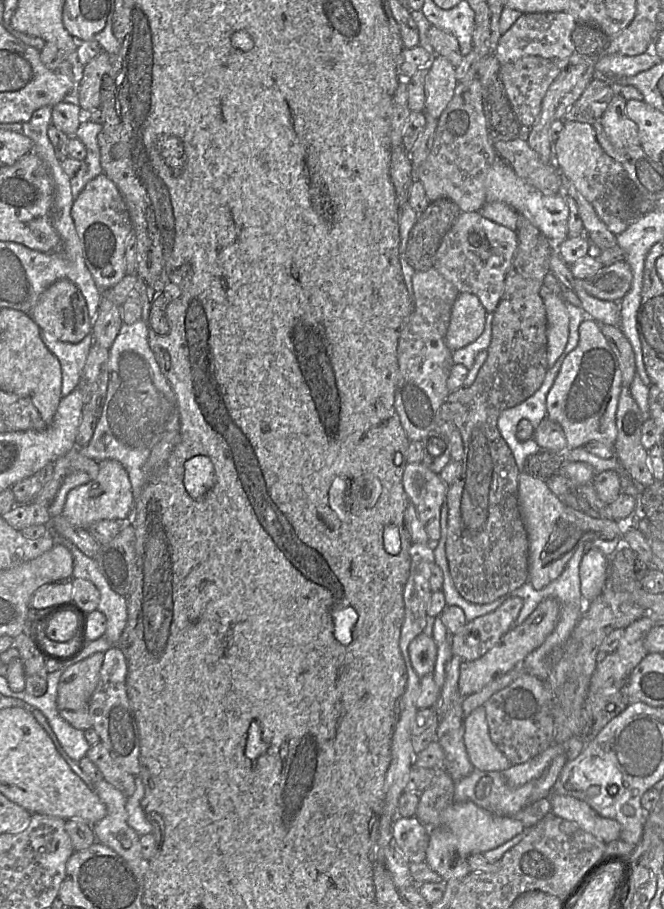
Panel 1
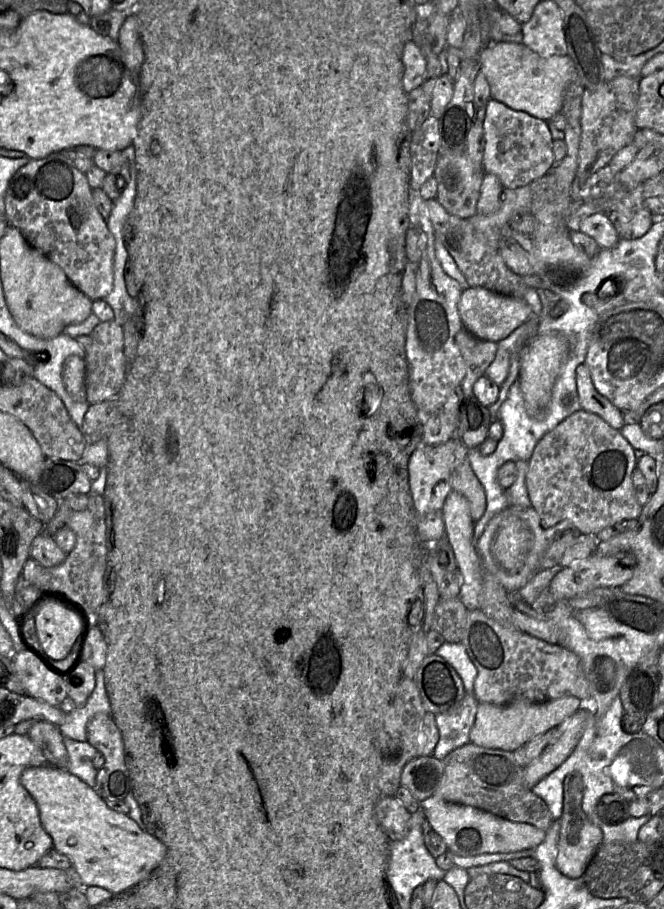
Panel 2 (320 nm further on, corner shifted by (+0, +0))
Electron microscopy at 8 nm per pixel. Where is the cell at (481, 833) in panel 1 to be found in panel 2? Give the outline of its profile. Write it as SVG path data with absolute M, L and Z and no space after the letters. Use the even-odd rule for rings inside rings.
M436 794L422 801L421 809L431 827L445 841L448 852L463 857L535 849L545 839L545 831L542 829L513 822L476 807L450 803Z

